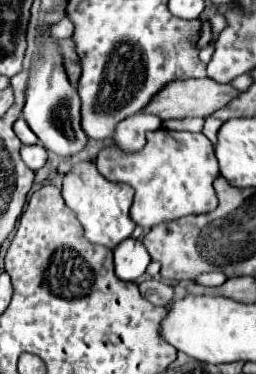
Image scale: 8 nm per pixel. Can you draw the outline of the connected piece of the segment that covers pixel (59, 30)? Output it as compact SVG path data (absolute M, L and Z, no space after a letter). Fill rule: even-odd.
M64 17L60 23L56 23L56 25L52 27L52 31L54 31L54 37L58 37L58 39L66 39L66 37L72 35L72 31L74 31L74 23L70 23L70 19Z

